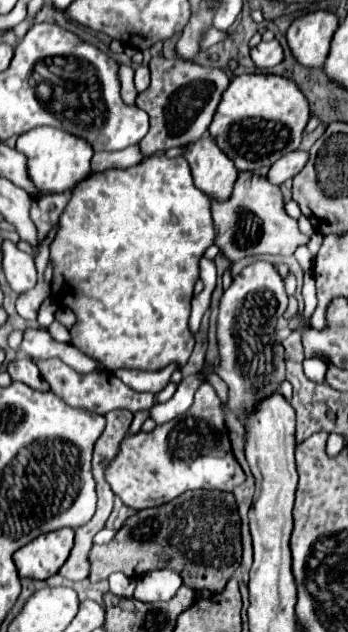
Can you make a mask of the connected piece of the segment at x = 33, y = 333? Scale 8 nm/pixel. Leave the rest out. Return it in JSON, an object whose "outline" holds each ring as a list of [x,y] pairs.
{"outline":[[[26,328],[23,333],[20,352],[28,354],[32,360],[40,358],[60,358],[64,364],[74,368],[80,374],[92,374],[104,370],[104,366],[82,352],[78,352],[72,344],[64,344],[54,340],[44,328]]]}

